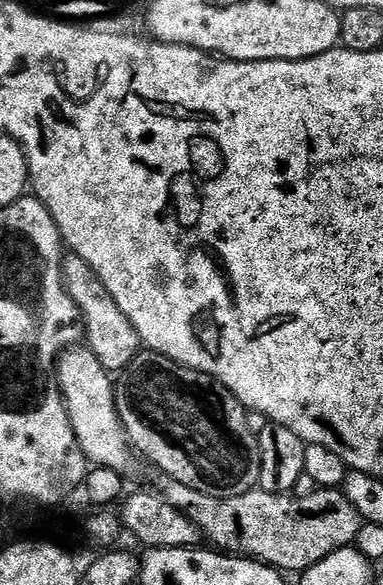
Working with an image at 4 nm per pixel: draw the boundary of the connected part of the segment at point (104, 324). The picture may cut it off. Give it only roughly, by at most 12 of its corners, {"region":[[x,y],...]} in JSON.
{"region":[[64,256],[65,287],[81,310],[92,358],[123,370],[141,338],[79,256]]}

